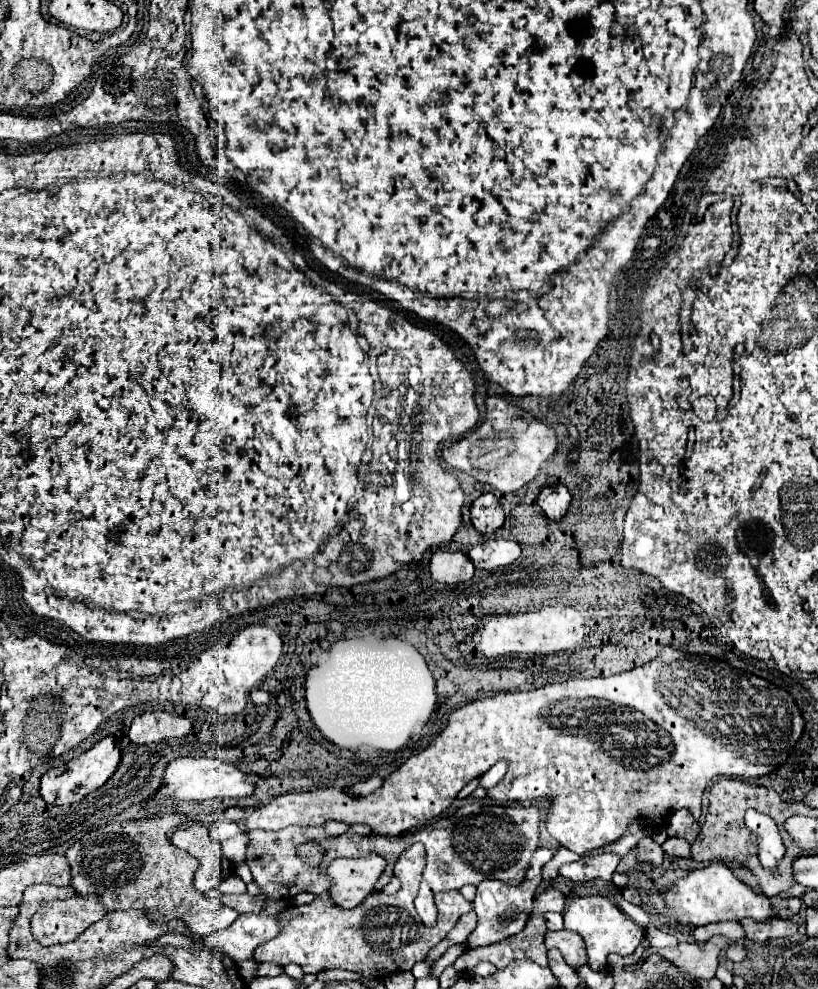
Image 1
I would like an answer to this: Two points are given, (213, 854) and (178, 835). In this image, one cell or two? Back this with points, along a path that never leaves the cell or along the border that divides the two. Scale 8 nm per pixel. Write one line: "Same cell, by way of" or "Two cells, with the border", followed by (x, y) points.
Same cell, by way of (198, 842)

